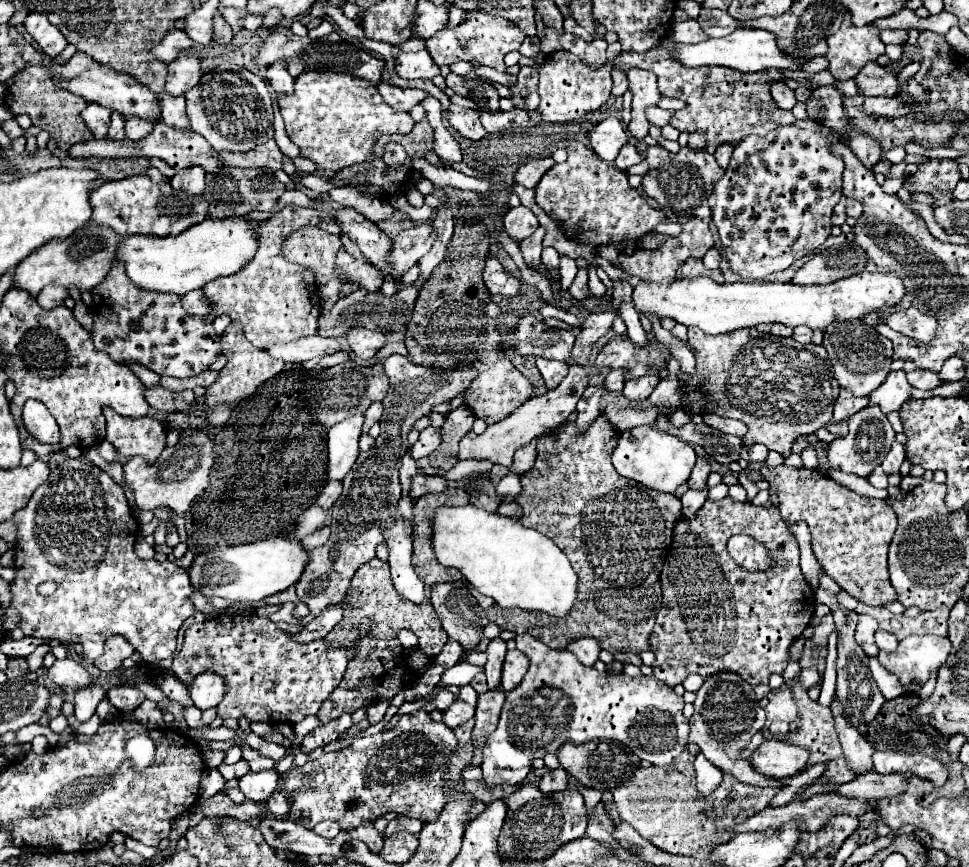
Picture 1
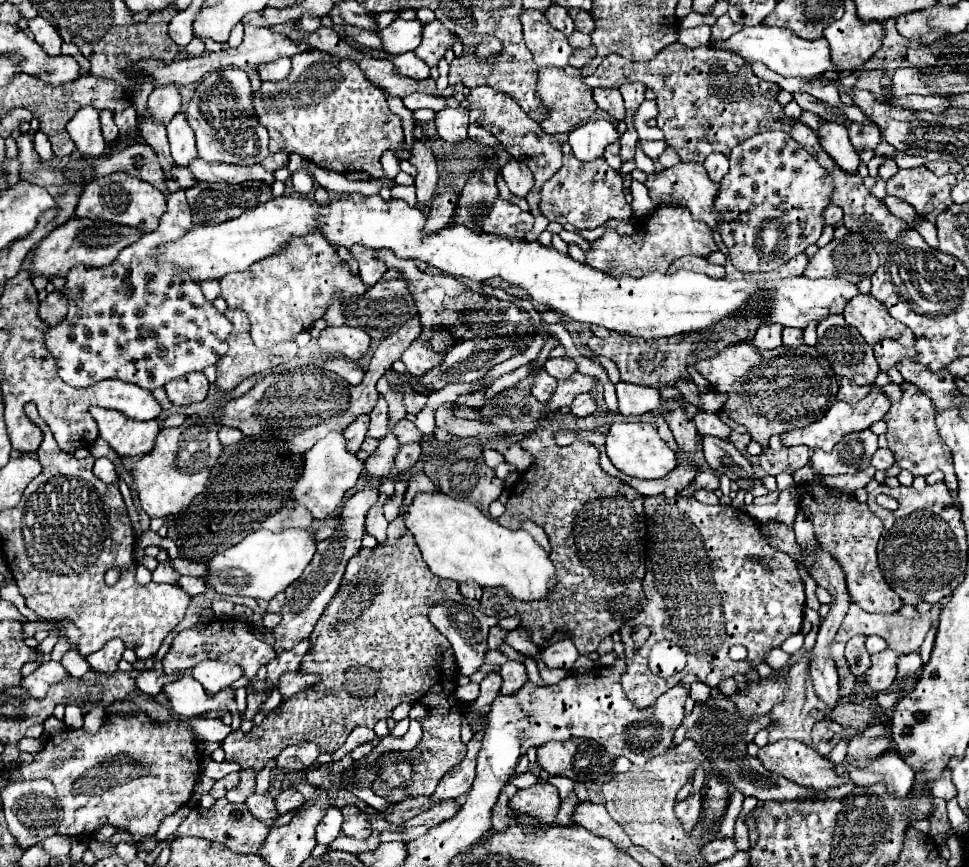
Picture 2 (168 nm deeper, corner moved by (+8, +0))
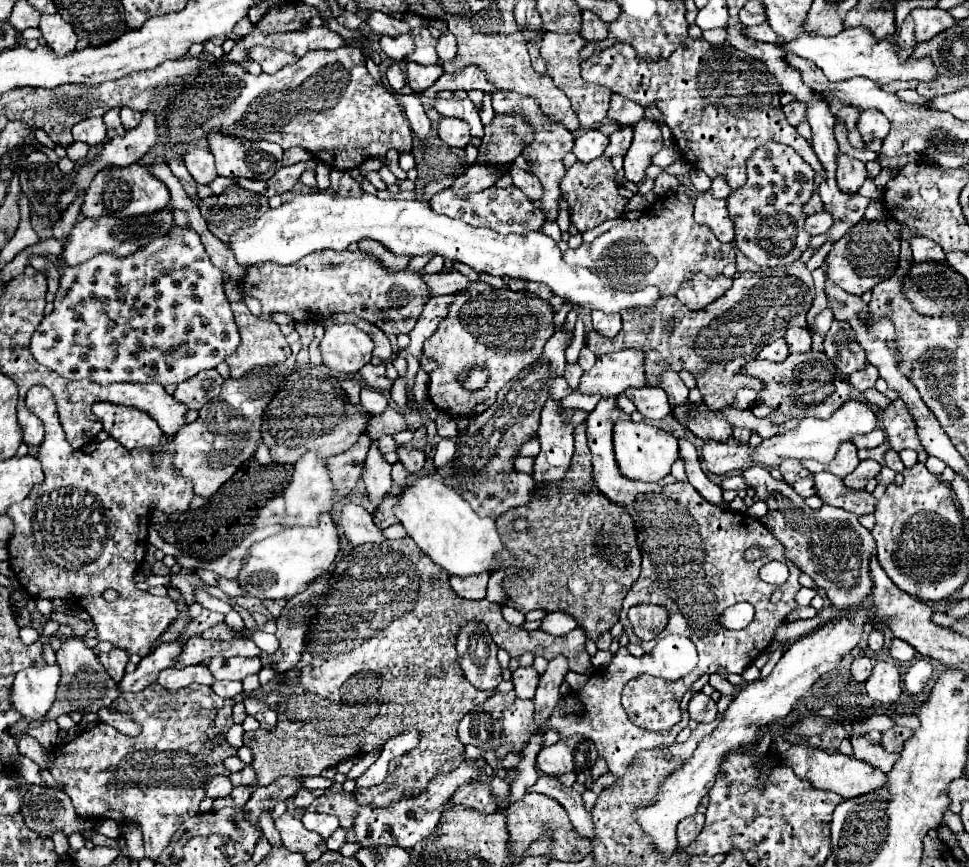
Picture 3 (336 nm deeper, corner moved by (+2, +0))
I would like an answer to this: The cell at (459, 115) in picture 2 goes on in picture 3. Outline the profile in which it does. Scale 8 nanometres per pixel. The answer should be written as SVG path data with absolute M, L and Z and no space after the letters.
M442 118L438 126L438 136L444 144L464 148L470 142L470 126L464 120L456 118Z

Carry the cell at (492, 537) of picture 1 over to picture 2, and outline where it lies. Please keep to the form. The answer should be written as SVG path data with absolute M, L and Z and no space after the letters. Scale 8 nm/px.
M420 492L404 512L404 524L412 532L428 568L456 582L502 586L518 600L540 600L554 588L554 564L548 554L524 530L508 530L486 518L474 504L454 500L444 492Z

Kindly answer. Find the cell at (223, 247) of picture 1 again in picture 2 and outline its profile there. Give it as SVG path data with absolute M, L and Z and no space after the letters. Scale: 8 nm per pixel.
M284 194L244 212L236 220L214 226L194 224L192 230L178 242L160 246L160 260L180 266L196 282L206 278L220 280L226 274L246 270L256 260L284 252L292 238L320 232L332 246L350 248L354 244L364 244L374 250L388 248L398 258L424 260L426 264L456 278L462 276L484 282L500 276L502 280L524 288L534 302L548 304L564 318L604 326L610 332L632 334L644 340L706 328L724 316L736 314L744 304L752 302L752 296L756 294L764 294L768 298L766 322L804 328L808 322L820 322L830 314L842 314L844 306L858 294L854 284L840 278L810 280L800 276L758 284L750 280L714 280L688 270L680 270L672 276L652 272L644 278L612 278L588 264L572 260L568 254L524 238L502 238L464 224L444 226L438 232L424 234L422 230L426 218L428 216L420 208L408 206L404 200L386 202L380 196L346 194L330 200L328 206L320 206L314 198Z

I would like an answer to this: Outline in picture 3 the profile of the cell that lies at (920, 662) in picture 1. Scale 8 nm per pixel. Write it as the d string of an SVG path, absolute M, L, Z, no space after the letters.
M878 660L874 664L872 676L866 680L866 692L872 700L892 704L900 698L902 688L900 688L900 674L898 668L890 662Z

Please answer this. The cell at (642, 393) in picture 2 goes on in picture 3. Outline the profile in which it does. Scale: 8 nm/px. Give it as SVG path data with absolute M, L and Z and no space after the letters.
M628 388L624 392L636 406L636 410L650 420L660 420L670 412L666 392L662 388Z

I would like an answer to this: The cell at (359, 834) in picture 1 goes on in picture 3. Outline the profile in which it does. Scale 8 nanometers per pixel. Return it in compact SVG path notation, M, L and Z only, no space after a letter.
M326 790L326 794L322 794L318 800L314 800L308 808L308 812L330 812L334 816L340 818L340 826L344 830L350 830L354 826L354 816L358 814L358 804L354 800L352 794L332 794L330 790Z

